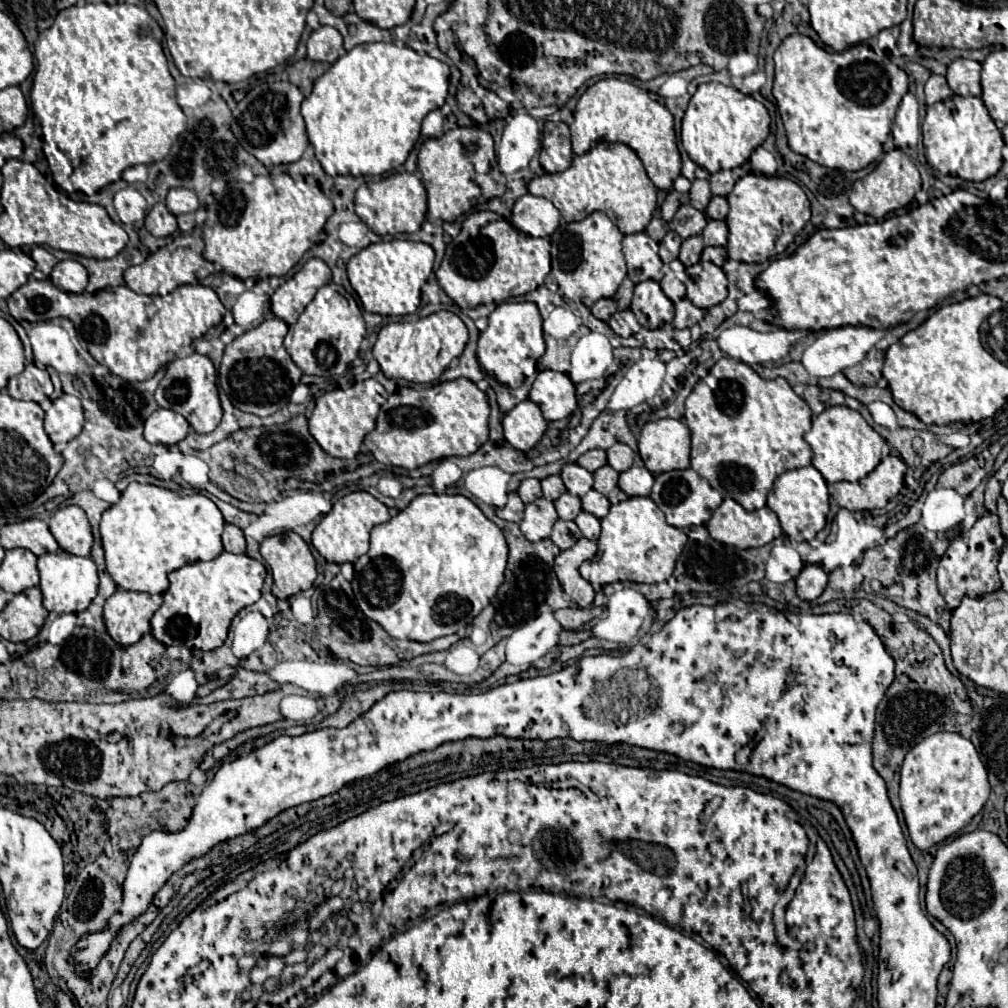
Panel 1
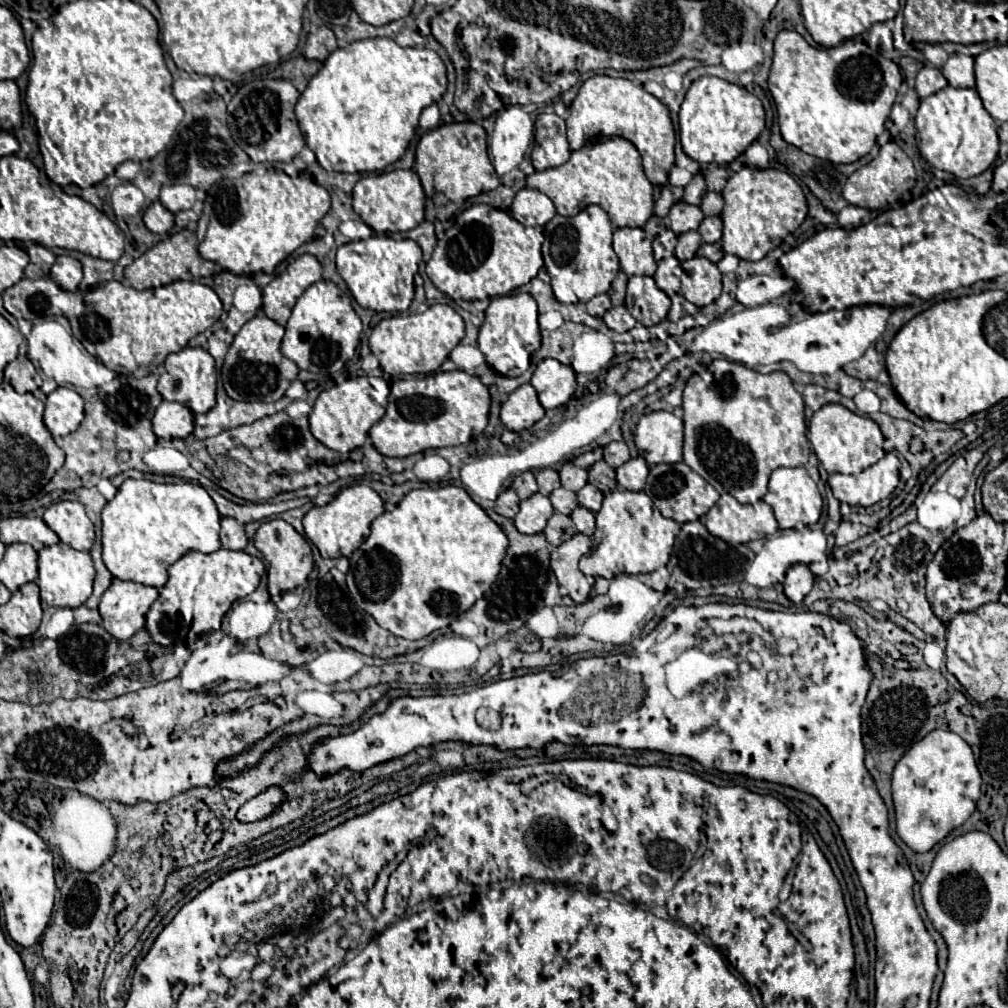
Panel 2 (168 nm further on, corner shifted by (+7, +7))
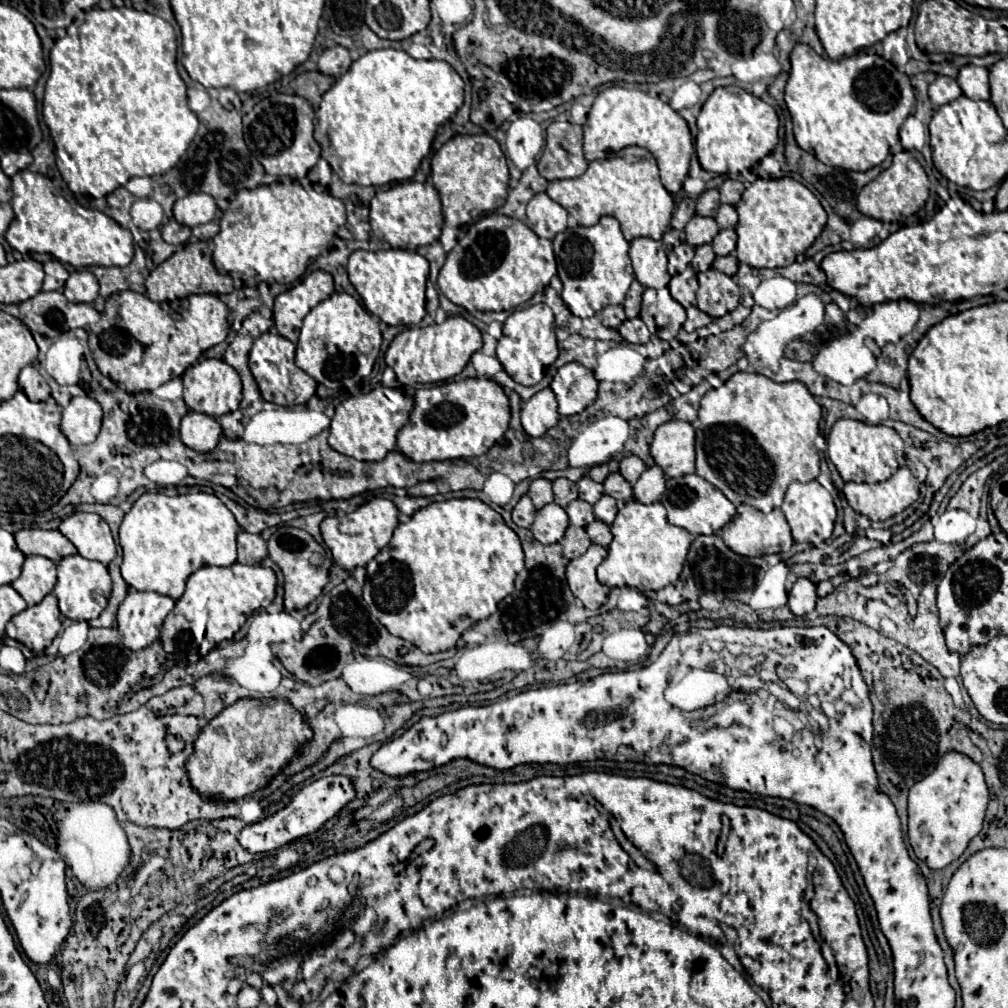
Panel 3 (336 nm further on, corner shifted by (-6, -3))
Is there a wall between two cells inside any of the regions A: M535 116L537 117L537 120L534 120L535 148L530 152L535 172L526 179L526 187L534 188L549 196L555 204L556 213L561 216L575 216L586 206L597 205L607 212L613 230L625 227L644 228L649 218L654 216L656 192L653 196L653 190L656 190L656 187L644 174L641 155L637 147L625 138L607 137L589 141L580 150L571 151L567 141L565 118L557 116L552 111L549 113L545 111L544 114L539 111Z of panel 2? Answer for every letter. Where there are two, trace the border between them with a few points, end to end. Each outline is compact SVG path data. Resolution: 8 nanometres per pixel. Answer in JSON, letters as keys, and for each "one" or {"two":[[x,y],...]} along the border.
{"A":{"two":[[572,151],[568,159],[562,164],[535,171]]}}

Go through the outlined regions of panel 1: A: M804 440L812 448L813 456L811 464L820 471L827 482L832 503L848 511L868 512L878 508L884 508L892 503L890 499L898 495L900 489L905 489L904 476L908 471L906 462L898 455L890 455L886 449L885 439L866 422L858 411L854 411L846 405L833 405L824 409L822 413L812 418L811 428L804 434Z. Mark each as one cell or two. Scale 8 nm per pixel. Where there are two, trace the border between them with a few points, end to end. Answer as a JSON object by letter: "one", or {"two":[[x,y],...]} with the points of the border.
{"A":{"two":[[884,452],[879,462],[861,479],[855,481],[838,480],[827,484]]}}

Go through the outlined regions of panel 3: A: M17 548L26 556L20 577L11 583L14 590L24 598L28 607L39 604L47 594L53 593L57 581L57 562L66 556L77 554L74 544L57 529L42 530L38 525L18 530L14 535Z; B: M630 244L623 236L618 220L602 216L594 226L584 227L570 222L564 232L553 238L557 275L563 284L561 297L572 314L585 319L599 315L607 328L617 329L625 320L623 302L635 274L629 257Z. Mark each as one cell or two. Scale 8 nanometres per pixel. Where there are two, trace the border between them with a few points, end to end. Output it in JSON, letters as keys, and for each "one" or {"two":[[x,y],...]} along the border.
{"A":{"two":[[26,557],[33,554],[43,555],[56,563]]},"B":{"two":[[622,305],[606,305],[598,314]]}}

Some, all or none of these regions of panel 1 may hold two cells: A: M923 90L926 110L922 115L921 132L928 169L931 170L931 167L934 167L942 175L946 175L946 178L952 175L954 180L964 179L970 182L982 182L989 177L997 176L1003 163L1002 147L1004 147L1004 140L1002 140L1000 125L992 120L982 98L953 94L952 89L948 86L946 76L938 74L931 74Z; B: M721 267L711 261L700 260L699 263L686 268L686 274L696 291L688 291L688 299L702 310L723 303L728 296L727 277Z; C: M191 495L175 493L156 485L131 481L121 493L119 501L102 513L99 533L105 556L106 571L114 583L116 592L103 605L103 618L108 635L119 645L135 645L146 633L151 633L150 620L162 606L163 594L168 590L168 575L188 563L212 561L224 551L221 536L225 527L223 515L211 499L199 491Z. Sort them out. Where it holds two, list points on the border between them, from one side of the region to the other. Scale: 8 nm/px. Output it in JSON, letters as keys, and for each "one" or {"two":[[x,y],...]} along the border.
{"A":{"two":[[953,95],[939,100],[926,107]]},"B":"one","C":{"two":[[117,588],[121,587],[126,590],[162,594]]}}

